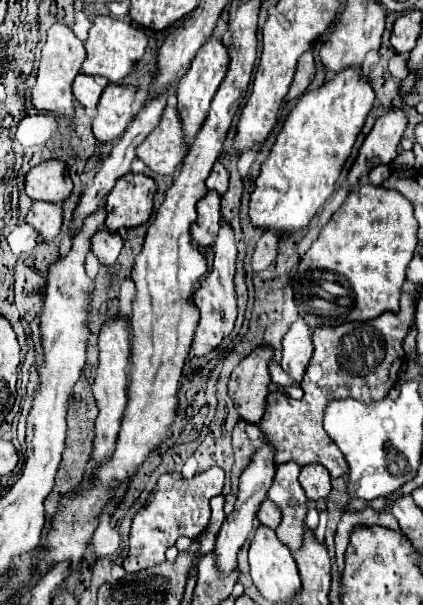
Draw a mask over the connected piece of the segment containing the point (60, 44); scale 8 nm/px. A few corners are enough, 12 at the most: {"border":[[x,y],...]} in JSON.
{"border":[[54,24],[42,48],[32,106],[74,114],[72,82],[84,46]]}

